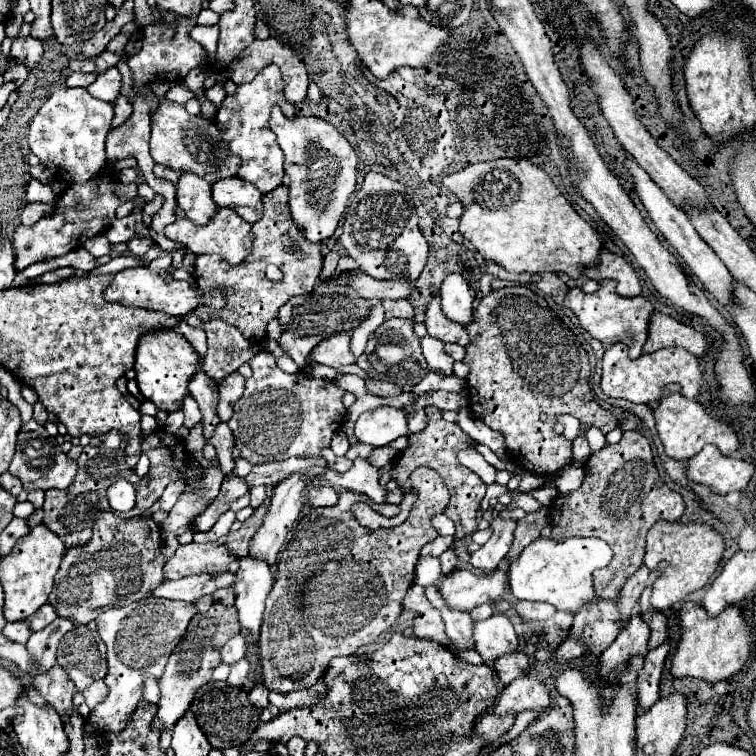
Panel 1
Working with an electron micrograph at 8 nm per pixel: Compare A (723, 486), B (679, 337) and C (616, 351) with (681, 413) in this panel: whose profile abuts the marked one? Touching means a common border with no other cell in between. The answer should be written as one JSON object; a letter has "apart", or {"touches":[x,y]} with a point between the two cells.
{"A":{"touches":[714,446]},"B":"apart","C":{"touches":[679,391]}}

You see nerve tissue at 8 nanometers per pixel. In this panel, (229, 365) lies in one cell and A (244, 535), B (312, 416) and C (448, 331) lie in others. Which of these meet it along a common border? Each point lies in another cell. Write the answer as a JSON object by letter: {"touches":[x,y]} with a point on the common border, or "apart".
{"A":"apart","B":{"touches":[254,355]},"C":"apart"}

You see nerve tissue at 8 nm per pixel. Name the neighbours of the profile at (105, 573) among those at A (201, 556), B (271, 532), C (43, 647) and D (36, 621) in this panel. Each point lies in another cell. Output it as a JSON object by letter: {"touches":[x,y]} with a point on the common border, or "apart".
{"A":{"touches":[163,570]},"B":"apart","C":{"touches":[67,618]},"D":{"touches":[53,607]}}

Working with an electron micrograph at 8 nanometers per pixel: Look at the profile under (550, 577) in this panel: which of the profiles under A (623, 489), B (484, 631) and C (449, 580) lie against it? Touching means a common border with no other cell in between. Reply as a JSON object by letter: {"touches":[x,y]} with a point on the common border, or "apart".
{"A":{"touches":[600,567]},"B":"apart","C":{"touches":[507,580]}}

